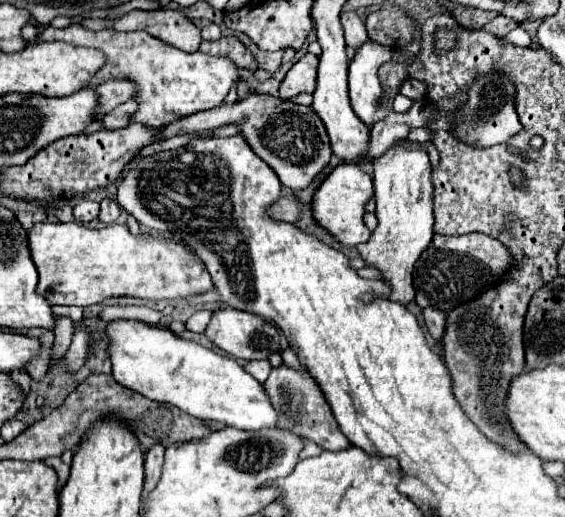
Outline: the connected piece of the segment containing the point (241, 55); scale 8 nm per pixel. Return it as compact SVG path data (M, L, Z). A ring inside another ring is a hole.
M228 36L228 38L220 38L214 42L202 42L200 44L200 52L206 52L210 56L226 56L230 58L238 68L246 68L250 72L256 72L258 66L252 58L252 54L240 44L238 38Z

